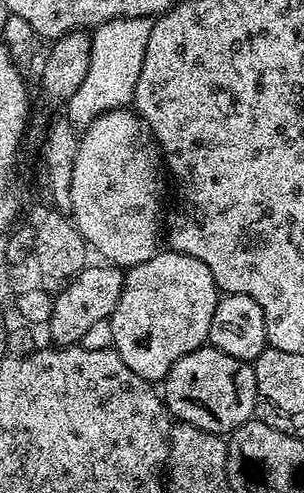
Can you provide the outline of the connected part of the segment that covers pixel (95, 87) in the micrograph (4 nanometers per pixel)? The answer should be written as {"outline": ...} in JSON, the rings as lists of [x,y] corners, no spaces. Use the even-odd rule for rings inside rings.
{"outline":[[[125,17],[124,19],[110,19],[108,23],[94,28],[91,35],[91,60],[89,71],[85,73],[85,79],[77,88],[77,93],[67,100],[65,104],[65,117],[75,129],[86,129],[98,115],[107,111],[118,111],[126,108],[135,98],[137,89],[137,77],[141,77],[141,65],[145,61],[145,45],[149,45],[149,33],[151,32],[151,19],[141,17]]]}

